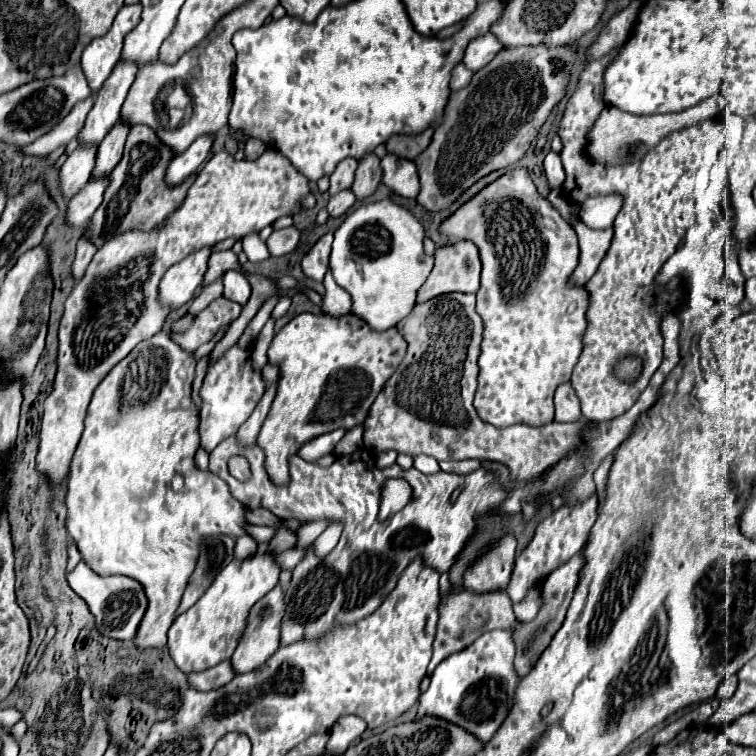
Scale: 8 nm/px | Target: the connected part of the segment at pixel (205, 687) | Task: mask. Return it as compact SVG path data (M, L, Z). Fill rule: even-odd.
M220 662L218 666L212 666L208 670L188 674L188 684L196 690L208 692L208 690L216 690L216 688L228 684L232 678L234 678L234 670L232 670L230 662Z

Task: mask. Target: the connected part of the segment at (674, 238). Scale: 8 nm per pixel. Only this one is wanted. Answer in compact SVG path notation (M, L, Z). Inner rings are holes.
M618 50L584 68L558 128L558 136L564 144L560 152L566 170L566 180L562 186L564 194L576 204L592 196L620 194L624 198L622 208L614 220L612 244L602 258L598 272L584 286L590 294L590 306L586 312L588 328L582 340L584 350L578 364L574 366L572 386L582 402L582 416L592 422L612 420L628 410L640 396L640 390L648 386L652 374L662 362L660 314L674 310L684 302L684 290L678 288L676 292L666 292L666 288L654 284L654 278L666 260L666 267L669 267L664 270L666 273L672 271L669 269L673 265L685 266L683 272L690 273L688 294L686 302L681 305L682 310L686 310L686 306L714 305L708 296L702 300L703 294L706 294L706 283L722 279L714 276L714 262L706 256L706 240L716 228L716 208L724 210L726 220L734 218L734 212L728 206L728 170L734 166L734 156L741 144L747 119L738 114L726 114L725 107L717 118L670 134L640 162L628 166L602 166L590 162L584 154L586 132L606 106L602 98L602 72L616 56L616 52ZM698 218L710 222L704 240L700 244L680 244L686 230L696 224ZM626 356L636 356L642 360L642 372L632 382L618 380L616 376L618 362Z

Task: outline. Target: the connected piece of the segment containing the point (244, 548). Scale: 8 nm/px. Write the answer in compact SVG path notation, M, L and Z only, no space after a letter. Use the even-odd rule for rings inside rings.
M240 536L236 538L236 548L234 548L234 558L250 558L256 554L256 542L250 536Z

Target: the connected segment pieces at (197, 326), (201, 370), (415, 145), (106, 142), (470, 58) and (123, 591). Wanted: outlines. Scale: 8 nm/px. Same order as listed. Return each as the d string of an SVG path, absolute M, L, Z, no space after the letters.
M224 296L210 302L208 308L204 308L200 314L196 314L192 326L176 336L176 342L190 352L190 346L200 346L210 342L222 328L226 328L232 320L236 320L242 312L242 306L238 302L226 300Z
M210 355L204 356L204 358L201 358L197 361L196 369L195 369L195 378L192 383L192 401L196 405L196 407L199 409L201 406L201 398L199 395L203 379L205 377L207 366L209 362Z
M430 126L428 130L424 130L420 134L414 134L414 136L392 136L386 142L386 146L388 146L388 152L392 152L400 158L414 160L430 144L432 134L434 134L434 126Z
M116 122L116 126L108 132L108 136L102 140L102 144L98 148L92 178L102 178L104 174L110 174L116 168L116 164L122 158L122 150L124 150L128 130L130 130L128 126L124 126L122 122Z
M488 32L488 34L484 34L484 36L474 38L474 40L468 44L468 48L466 48L466 52L464 52L464 64L466 64L468 70L478 72L478 70L484 68L500 50L502 50L502 44L498 42L498 38L496 38L492 32Z
M78 562L78 566L68 572L70 588L88 604L90 612L96 618L96 628L100 634L118 640L132 640L136 630L144 618L144 610L148 608L148 598L144 588L128 576L100 576L86 562Z

